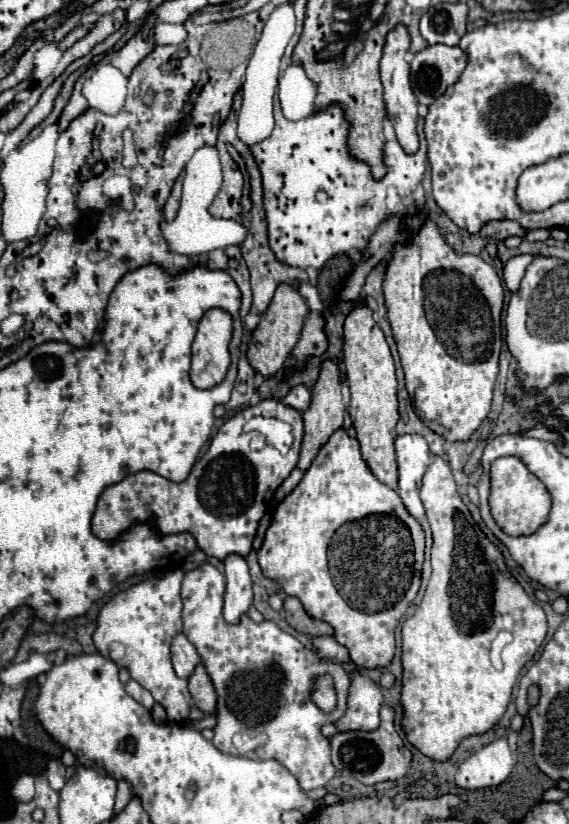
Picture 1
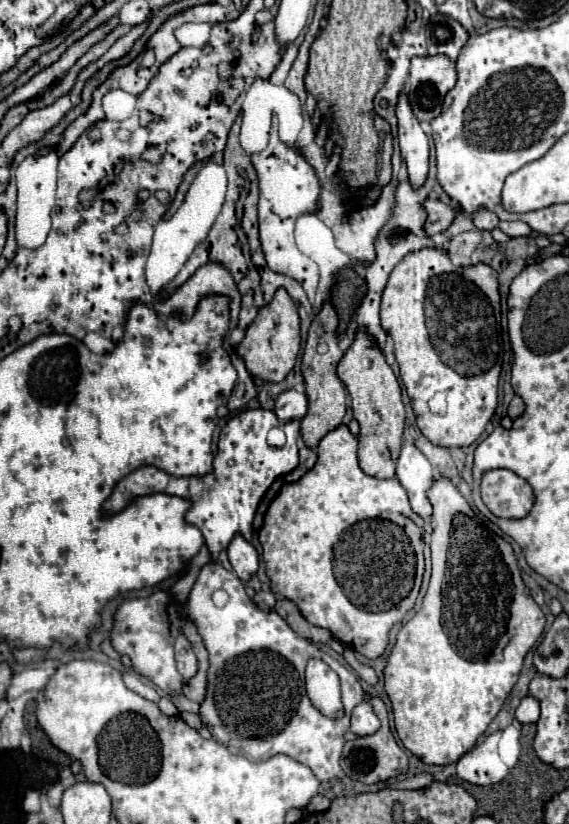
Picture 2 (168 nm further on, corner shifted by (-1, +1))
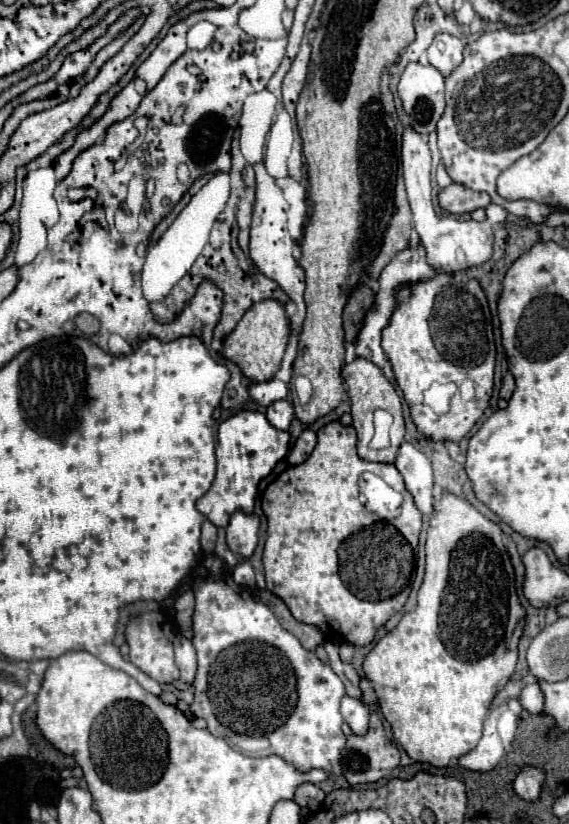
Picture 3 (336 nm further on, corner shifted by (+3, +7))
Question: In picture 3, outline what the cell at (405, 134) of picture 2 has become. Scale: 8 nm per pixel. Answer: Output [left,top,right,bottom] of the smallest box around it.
[402,127,506,271]

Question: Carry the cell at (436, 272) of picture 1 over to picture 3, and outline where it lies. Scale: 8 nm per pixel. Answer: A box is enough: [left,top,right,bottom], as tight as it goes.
[382,275,496,443]

